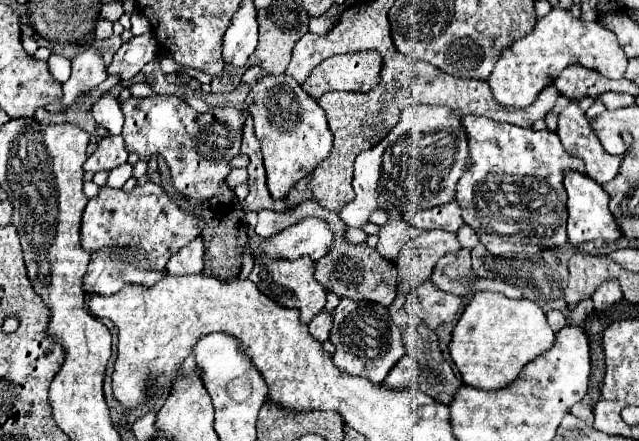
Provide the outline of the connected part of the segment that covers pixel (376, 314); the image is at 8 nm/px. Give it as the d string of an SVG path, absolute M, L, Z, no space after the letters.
M342 299L334 309L330 341L336 347L334 365L340 367L348 375L366 377L372 383L382 383L396 361L404 355L404 347L400 339L400 329L394 325L390 313L382 305L374 303L356 303L350 299Z

